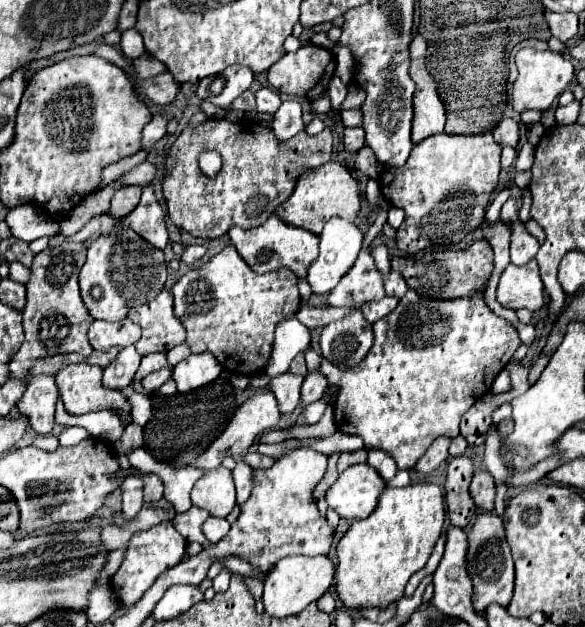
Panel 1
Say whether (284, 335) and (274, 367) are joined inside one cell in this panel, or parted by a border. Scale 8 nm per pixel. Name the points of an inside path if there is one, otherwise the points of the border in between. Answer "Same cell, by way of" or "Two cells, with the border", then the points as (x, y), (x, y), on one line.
Same cell, by way of (283, 353)

